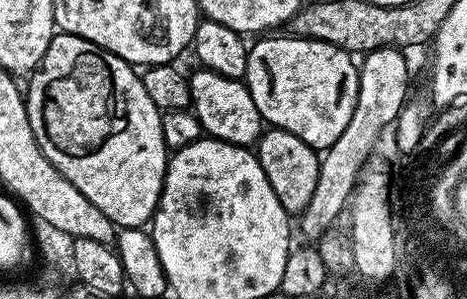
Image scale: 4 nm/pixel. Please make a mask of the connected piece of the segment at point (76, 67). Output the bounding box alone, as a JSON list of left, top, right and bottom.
[25,33,169,228]

